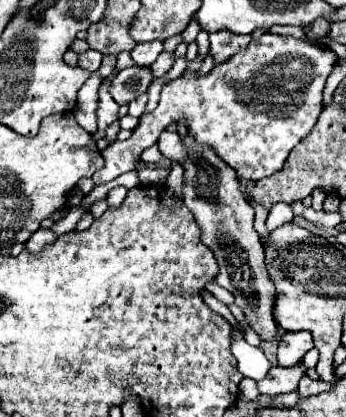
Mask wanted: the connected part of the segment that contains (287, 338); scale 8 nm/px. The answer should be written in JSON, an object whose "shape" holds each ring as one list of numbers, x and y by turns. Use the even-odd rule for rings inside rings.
{"shape":[[308,331,286,333,286,335,282,337,282,341,278,343,278,365,282,365,282,367,296,365,296,363,306,355,306,351,310,351,313,347,313,338]]}

